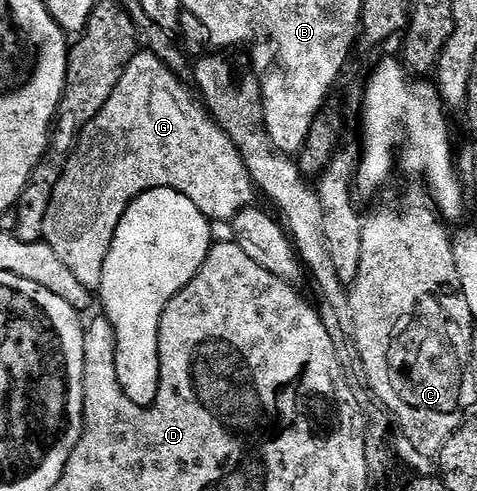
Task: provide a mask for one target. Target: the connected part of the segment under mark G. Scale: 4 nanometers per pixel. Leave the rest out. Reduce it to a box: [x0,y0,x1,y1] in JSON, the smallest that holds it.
[42,53,257,292]

